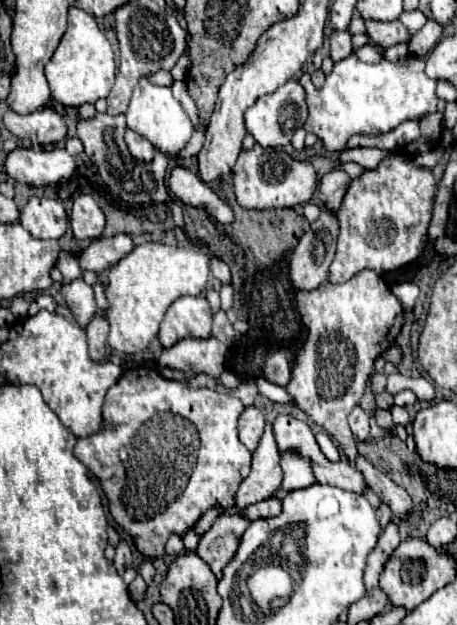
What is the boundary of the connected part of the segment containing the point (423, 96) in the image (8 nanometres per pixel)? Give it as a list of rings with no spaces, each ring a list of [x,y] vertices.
[[[350,54],[342,62],[334,64],[322,90],[314,90],[310,76],[302,74],[300,84],[306,90],[308,100],[306,132],[314,132],[322,138],[326,150],[340,152],[354,134],[384,134],[406,120],[422,120],[424,116],[434,114],[436,80],[426,76],[424,66],[426,60],[418,56],[408,56],[398,62],[380,60],[378,64],[366,64]]]

